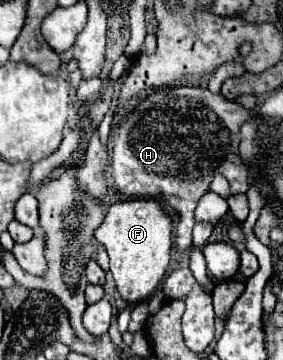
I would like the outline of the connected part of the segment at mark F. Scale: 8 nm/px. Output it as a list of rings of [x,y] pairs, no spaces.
[[[127,199],[109,207],[95,239],[105,247],[121,297],[129,303],[147,299],[167,273],[173,247],[173,219],[157,199]]]

